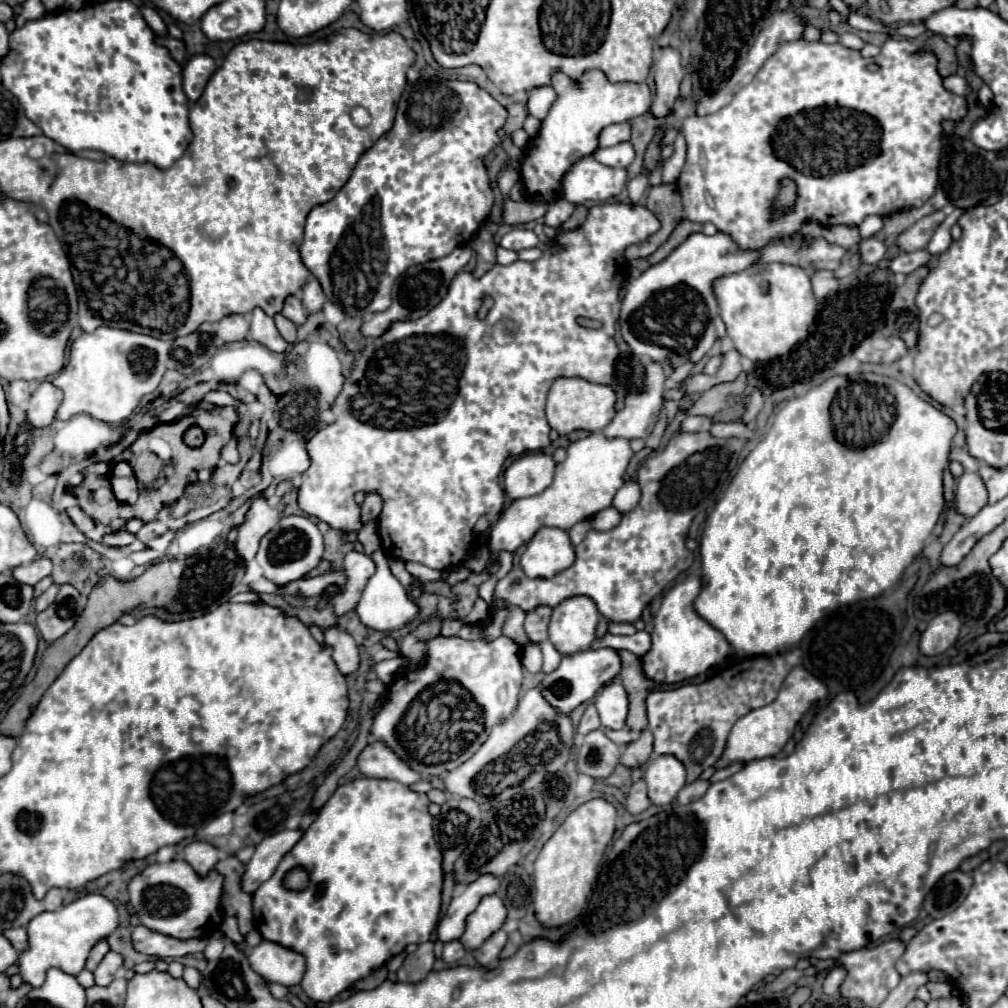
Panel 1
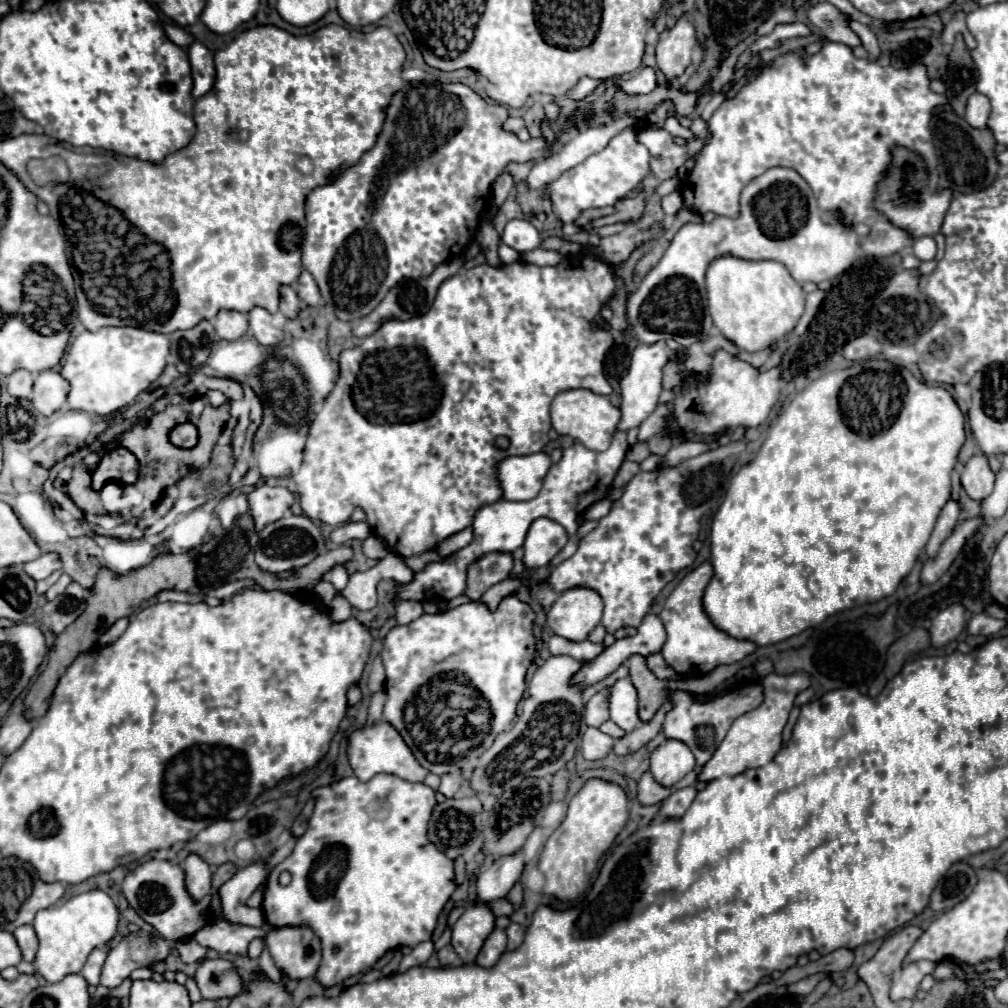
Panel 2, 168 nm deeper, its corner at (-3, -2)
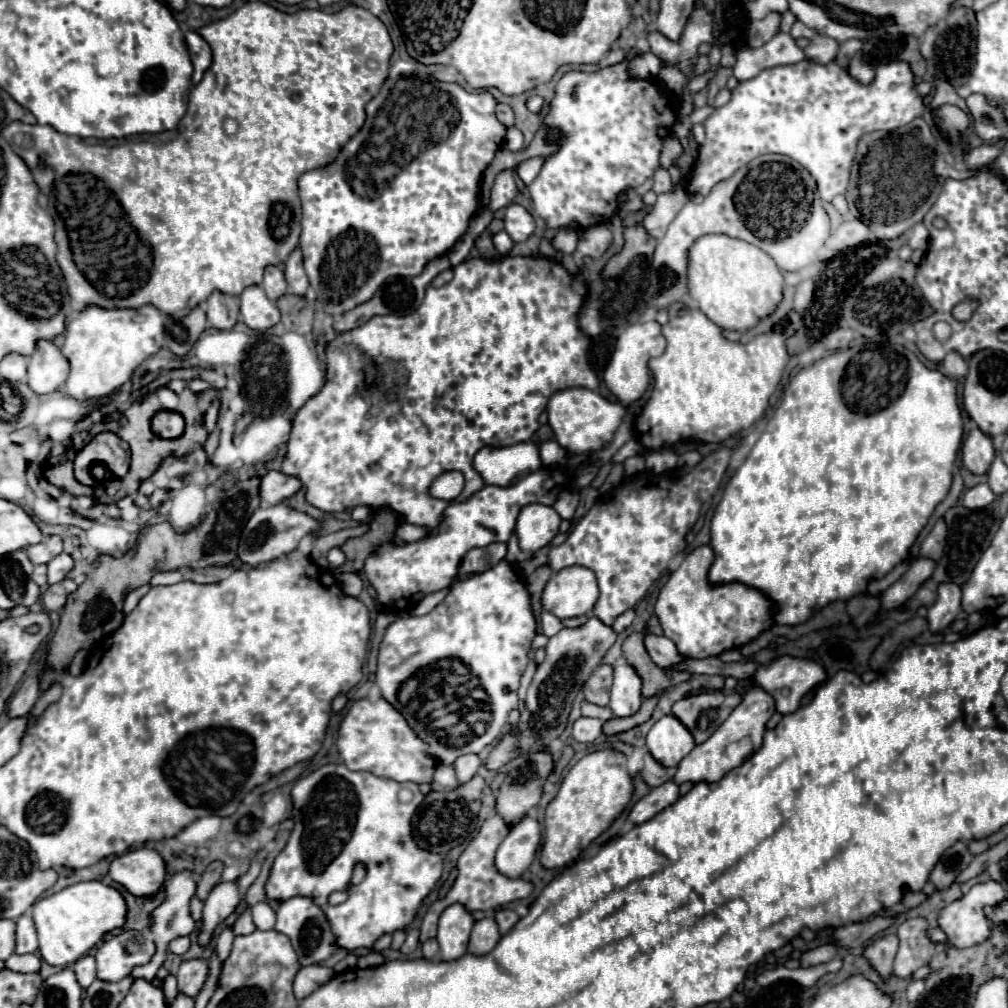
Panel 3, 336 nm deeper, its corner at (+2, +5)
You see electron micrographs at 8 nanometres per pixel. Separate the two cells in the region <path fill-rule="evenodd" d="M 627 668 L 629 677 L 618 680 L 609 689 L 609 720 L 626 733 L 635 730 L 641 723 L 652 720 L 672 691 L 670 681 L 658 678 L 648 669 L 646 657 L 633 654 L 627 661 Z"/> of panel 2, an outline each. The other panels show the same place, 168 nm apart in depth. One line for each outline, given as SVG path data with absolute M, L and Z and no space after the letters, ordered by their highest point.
M633 654L627 661L630 681L637 690L638 716L641 723L649 722L664 705L671 693L670 681L662 680L648 669L646 657Z
M630 677L618 680L609 689L609 720L626 733L641 725L637 690Z

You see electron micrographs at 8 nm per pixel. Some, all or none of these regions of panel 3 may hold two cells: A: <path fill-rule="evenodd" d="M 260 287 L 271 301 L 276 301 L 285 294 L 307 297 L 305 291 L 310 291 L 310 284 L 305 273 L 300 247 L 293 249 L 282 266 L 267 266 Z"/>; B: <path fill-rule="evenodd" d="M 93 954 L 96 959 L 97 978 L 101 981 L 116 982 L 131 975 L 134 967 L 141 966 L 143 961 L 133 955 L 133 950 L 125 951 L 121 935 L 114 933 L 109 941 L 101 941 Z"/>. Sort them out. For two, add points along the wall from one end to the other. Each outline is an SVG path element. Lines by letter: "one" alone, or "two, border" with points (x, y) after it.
A: two, border (282, 266), (284, 280), (288, 293)
B: one

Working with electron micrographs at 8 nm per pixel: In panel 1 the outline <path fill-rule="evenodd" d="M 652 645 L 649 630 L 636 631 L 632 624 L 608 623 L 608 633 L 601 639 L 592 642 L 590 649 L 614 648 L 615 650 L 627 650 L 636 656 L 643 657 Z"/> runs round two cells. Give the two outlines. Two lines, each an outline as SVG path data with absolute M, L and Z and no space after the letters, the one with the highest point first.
M608 623L608 633L614 635L632 635L636 628L632 624L626 623Z
M649 630L635 631L632 635L614 635L606 633L601 639L592 642L590 649L614 648L615 650L627 650L636 656L643 657L652 645Z

